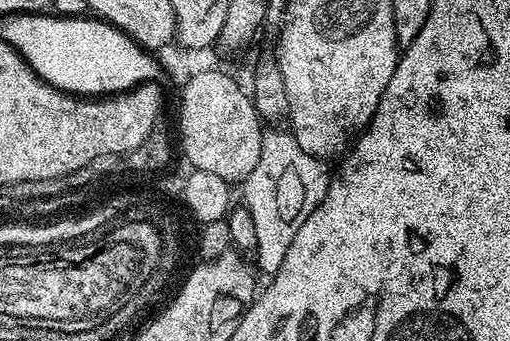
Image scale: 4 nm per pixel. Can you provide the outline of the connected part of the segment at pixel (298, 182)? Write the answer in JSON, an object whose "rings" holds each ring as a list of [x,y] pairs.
{"rings":[[[269,128],[262,133],[255,172],[251,172],[243,183],[243,204],[251,212],[251,220],[255,220],[255,266],[265,276],[272,276],[281,267],[287,248],[291,248],[295,240],[295,232],[303,228],[307,216],[311,216],[323,200],[331,177],[330,167],[325,167],[328,165],[322,159],[311,156],[311,152],[303,152],[299,140],[295,140],[288,129],[279,129],[283,128]]]}

